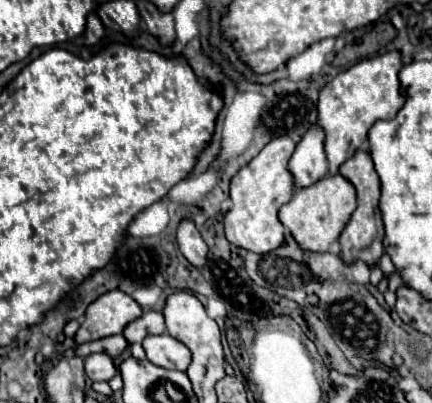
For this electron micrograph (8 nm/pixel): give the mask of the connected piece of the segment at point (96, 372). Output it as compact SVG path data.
M93 353L85 361L85 373L91 381L111 381L117 373L117 367L109 355Z

